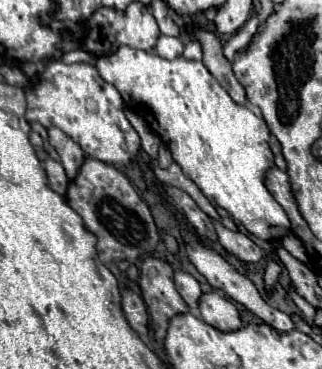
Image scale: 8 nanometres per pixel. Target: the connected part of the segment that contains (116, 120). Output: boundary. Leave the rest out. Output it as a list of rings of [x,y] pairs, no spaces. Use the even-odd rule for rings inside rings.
[[[62,60],[48,62],[38,82],[26,92],[26,102],[28,122],[40,122],[44,128],[58,126],[92,158],[122,166],[140,150],[140,136],[124,116],[122,96],[114,86],[100,78],[92,64],[64,64]]]

